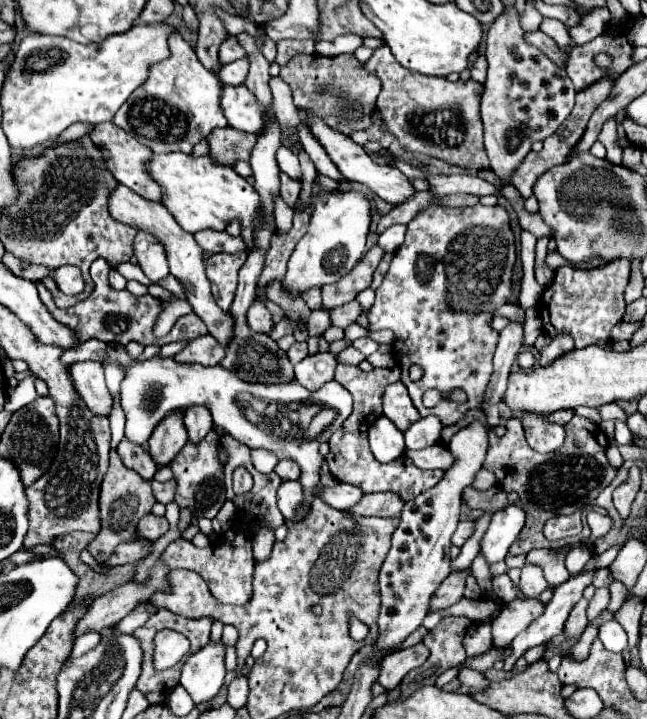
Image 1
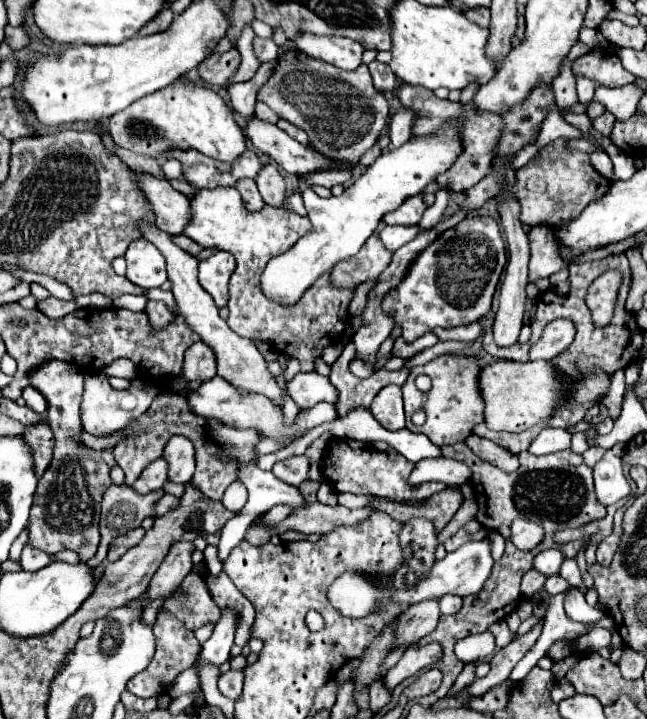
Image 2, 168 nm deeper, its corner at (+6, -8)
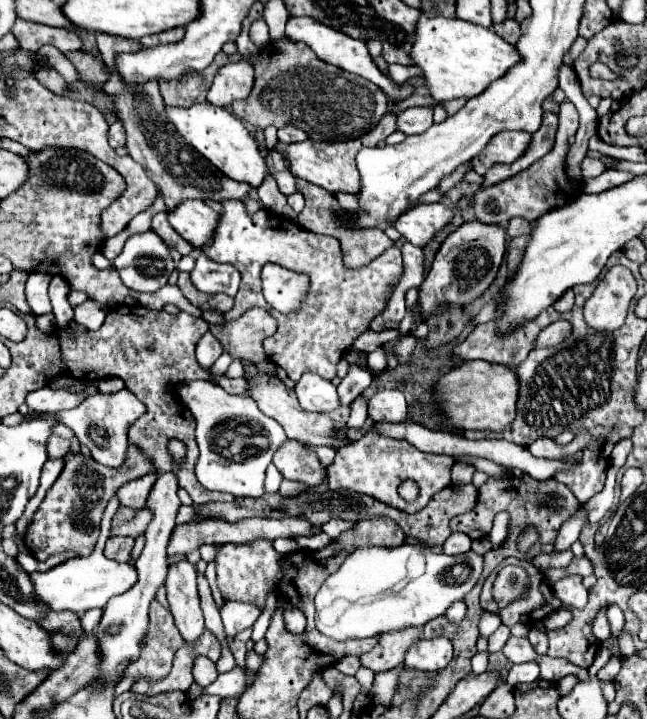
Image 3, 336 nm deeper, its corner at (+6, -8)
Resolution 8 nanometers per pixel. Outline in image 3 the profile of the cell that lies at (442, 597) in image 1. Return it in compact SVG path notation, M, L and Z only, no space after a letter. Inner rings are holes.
M404 627L404 631L384 633L378 645L372 651L364 653L360 661L364 667L372 669L374 673L394 669L404 661L406 651L420 641L420 635L422 633L418 627Z

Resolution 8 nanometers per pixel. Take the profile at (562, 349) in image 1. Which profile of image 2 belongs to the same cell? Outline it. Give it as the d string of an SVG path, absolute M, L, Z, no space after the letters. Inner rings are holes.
M554 319L546 325L542 337L532 343L530 359L552 359L574 341L574 327L566 319Z

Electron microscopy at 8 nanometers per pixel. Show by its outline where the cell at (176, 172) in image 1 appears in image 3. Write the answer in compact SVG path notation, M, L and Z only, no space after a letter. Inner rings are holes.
M238 199L222 201L216 235L200 251L214 261L232 263L242 275L240 291L234 297L234 307L224 313L226 321L238 319L252 307L268 309L268 313L278 321L278 331L264 339L264 349L270 361L284 367L292 381L298 381L308 371L318 373L324 379L336 377L338 359L352 345L358 333L370 329L368 323L384 309L388 287L396 281L402 269L400 247L390 247L384 255L362 269L348 269L342 265L340 241L328 235L312 233L304 227L300 229L294 221L284 221L264 207L252 217ZM270 261L292 271L302 271L310 277L310 291L302 303L300 313L282 315L264 301L260 289L260 271Z

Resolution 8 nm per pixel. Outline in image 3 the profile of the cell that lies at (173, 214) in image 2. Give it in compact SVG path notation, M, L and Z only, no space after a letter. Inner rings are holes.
M186 199L168 211L168 223L194 247L206 245L218 225L218 213L196 199Z

